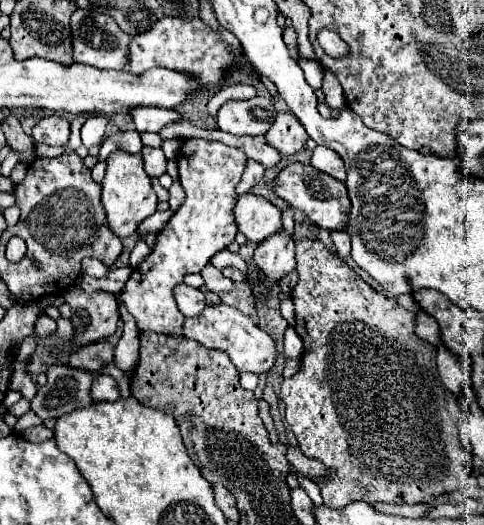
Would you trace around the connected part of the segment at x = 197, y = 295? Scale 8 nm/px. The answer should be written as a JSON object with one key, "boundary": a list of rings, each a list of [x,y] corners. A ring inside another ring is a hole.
{"boundary":[[[179,283],[175,287],[175,301],[179,305],[179,311],[185,315],[185,317],[195,317],[199,315],[207,301],[205,301],[205,293],[201,289],[195,289],[195,287],[189,287],[185,283]]]}

